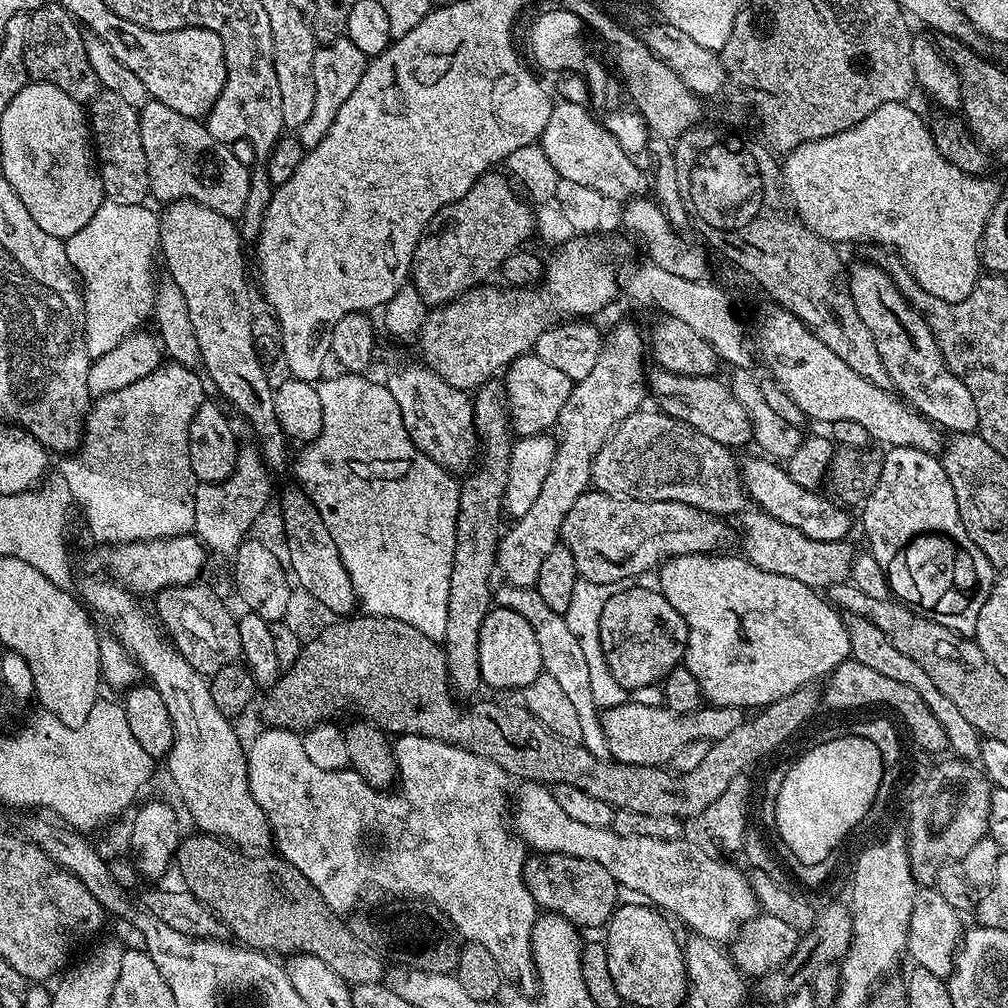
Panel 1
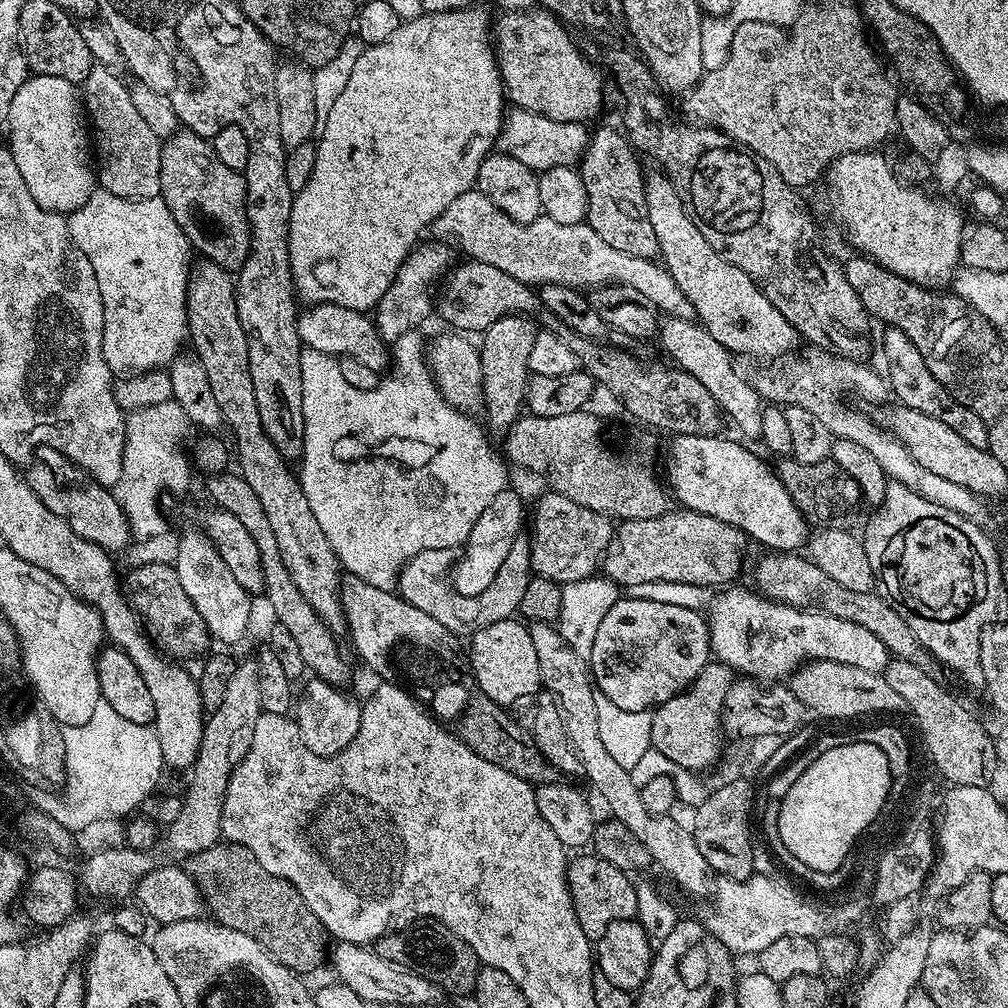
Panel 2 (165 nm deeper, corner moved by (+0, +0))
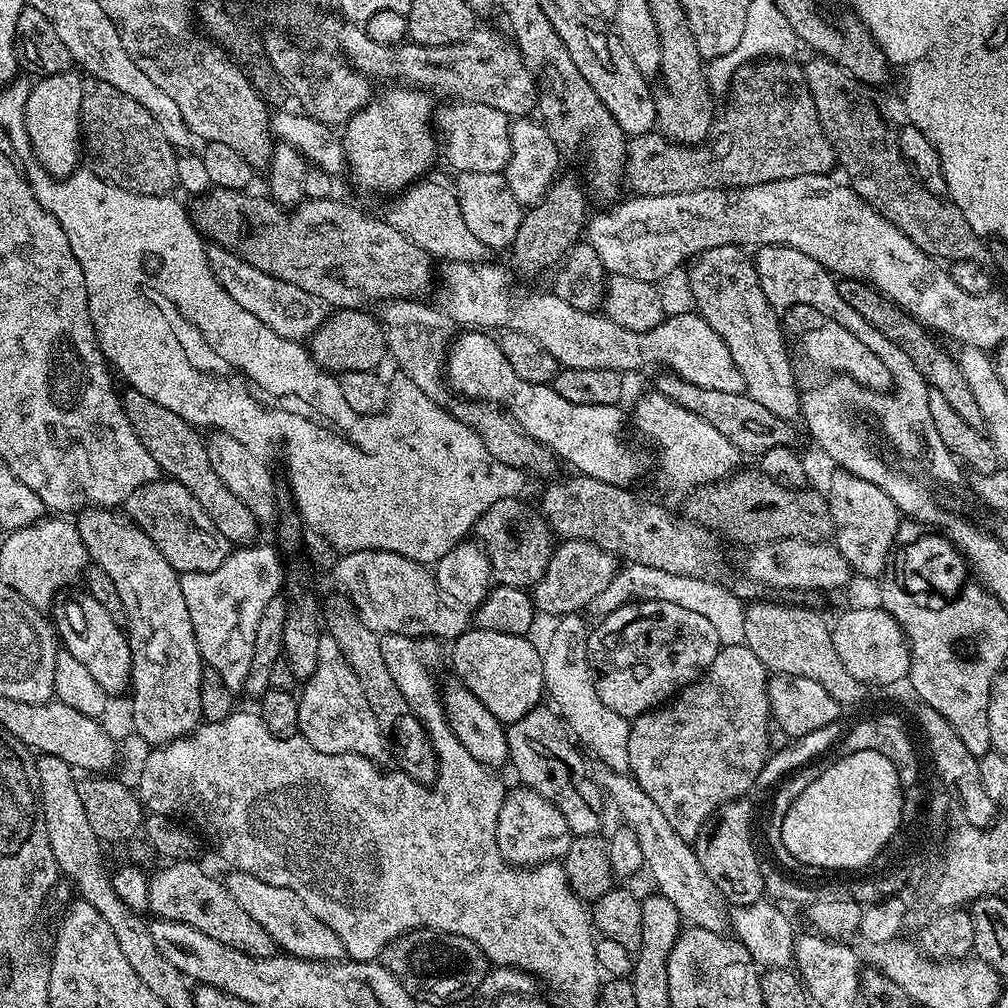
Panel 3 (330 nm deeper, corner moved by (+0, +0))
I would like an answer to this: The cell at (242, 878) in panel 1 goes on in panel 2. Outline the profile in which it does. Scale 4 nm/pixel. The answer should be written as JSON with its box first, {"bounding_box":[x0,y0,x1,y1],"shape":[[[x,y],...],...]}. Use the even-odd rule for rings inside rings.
{"bounding_box":[186,843,326,974],"shape":[[[218,843],[210,850],[202,850],[197,856],[187,857],[186,871],[200,891],[200,899],[204,902],[207,915],[230,930],[250,934],[250,938],[254,938],[254,942],[258,942],[258,946],[262,946],[283,968],[305,974],[304,972],[314,971],[323,960],[325,963],[326,933],[316,915],[304,905],[304,900],[294,890],[294,886],[262,870],[260,863],[246,849],[239,848],[237,844]]]}

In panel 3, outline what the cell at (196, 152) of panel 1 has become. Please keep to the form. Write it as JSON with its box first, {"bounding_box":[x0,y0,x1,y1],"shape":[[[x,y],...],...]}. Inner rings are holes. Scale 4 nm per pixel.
{"bounding_box":[190,187,434,310],"shape":[[[213,187],[211,191],[195,201],[196,205],[191,205],[190,215],[192,217],[192,225],[196,227],[196,231],[200,233],[205,241],[211,242],[217,248],[225,248],[230,254],[234,254],[238,258],[250,262],[250,266],[254,266],[258,270],[262,270],[282,282],[290,282],[290,286],[298,286],[298,290],[306,290],[306,294],[314,294],[314,298],[321,300],[324,305],[331,306],[336,310],[342,308],[363,309],[365,306],[368,306],[371,300],[376,300],[375,302],[387,302],[390,300],[424,298],[427,297],[424,295],[431,290],[432,286],[434,288],[434,268],[432,272],[432,264],[434,265],[433,257],[429,256],[427,252],[423,252],[418,246],[414,246],[414,242],[410,242],[402,233],[394,230],[392,226],[387,224],[385,219],[380,218],[380,220],[375,220],[372,216],[366,216],[364,213],[359,212],[354,205],[343,204],[339,198],[330,200],[310,200],[305,198],[295,208],[287,212],[270,198],[265,198],[263,195],[261,195],[262,197],[248,195],[247,191]]]}

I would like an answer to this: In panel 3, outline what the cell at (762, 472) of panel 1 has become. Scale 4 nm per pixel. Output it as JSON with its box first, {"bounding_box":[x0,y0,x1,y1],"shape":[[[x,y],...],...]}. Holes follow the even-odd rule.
{"bounding_box":[446,330,644,486],"shape":[[[464,330],[459,333],[453,339],[449,350],[448,350],[448,359],[446,361],[446,383],[453,393],[457,397],[463,398],[465,400],[475,400],[477,402],[483,402],[486,404],[491,404],[505,412],[516,421],[516,425],[519,426],[524,433],[532,440],[537,440],[543,448],[548,449],[552,453],[553,457],[556,457],[559,461],[560,459],[565,460],[570,467],[576,468],[575,470],[579,475],[589,476],[590,478],[598,478],[598,482],[610,482],[611,484],[619,484],[621,486],[632,486],[632,483],[639,478],[640,475],[644,472],[644,466],[640,462],[640,456],[631,448],[630,445],[624,441],[624,432],[620,429],[620,419],[623,418],[624,412],[623,407],[611,404],[610,406],[578,406],[578,402],[566,402],[566,398],[562,398],[558,394],[558,390],[551,383],[549,384],[535,384],[534,382],[523,381],[522,378],[518,378],[515,374],[514,369],[510,366],[510,362],[506,360],[506,354],[503,353],[501,348],[501,341],[494,338],[492,334],[489,334],[484,330]]]}

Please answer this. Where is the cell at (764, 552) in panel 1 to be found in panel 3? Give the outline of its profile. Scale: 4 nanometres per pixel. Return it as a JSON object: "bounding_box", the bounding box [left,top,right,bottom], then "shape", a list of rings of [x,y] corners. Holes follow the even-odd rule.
{"bounding_box":[531,540,618,618],"shape":[[[566,540],[557,543],[553,556],[549,558],[545,576],[531,589],[532,603],[537,613],[553,618],[579,613],[587,609],[594,598],[609,586],[618,571],[618,561],[606,550],[589,543],[588,540]]]}

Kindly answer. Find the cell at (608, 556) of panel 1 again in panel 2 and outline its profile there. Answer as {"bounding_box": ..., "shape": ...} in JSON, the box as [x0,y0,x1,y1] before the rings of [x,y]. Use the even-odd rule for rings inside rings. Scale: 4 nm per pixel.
{"bounding_box":[528,490,613,586],"shape":[[[551,490],[545,493],[539,498],[533,516],[532,513],[530,516],[532,534],[529,534],[528,541],[533,573],[561,586],[597,575],[604,551],[612,541],[613,521],[586,506],[570,502],[570,498],[562,494]]]}

